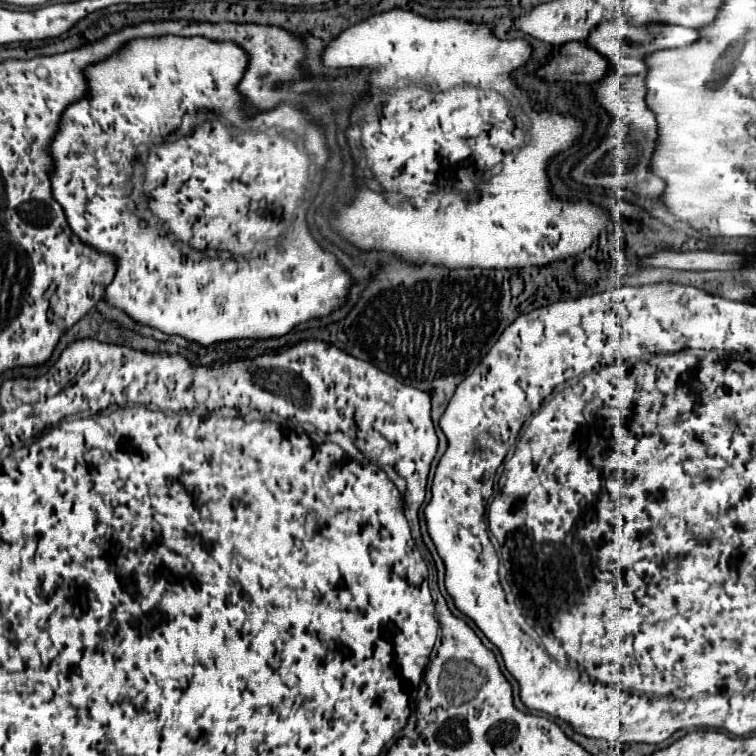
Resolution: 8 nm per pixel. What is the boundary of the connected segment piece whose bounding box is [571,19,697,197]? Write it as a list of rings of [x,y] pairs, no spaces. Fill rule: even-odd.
[[[617,19],[603,23],[603,27],[597,27],[587,43],[597,49],[601,55],[605,55],[613,67],[613,71],[607,75],[607,79],[599,81],[597,85],[597,99],[599,103],[611,111],[613,123],[609,129],[607,139],[597,147],[593,153],[589,153],[575,169],[573,179],[581,181],[585,185],[599,185],[599,187],[613,187],[613,189],[633,189],[639,195],[657,197],[663,193],[663,179],[657,179],[657,175],[651,175],[651,155],[655,155],[655,139],[657,139],[657,119],[655,113],[647,107],[645,101],[645,77],[647,77],[647,63],[645,57],[651,51],[661,49],[679,49],[689,47],[697,39],[697,33],[685,27],[673,27],[663,25],[655,31],[645,27],[623,27]]]

